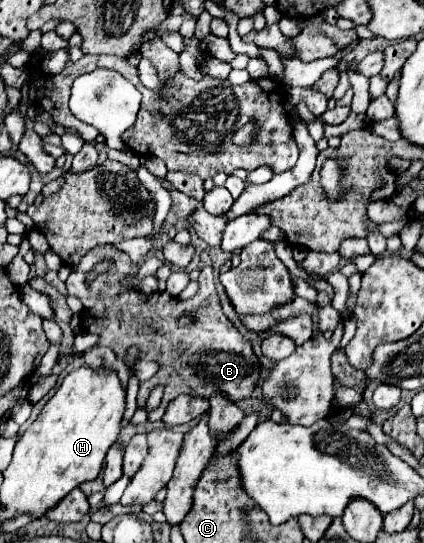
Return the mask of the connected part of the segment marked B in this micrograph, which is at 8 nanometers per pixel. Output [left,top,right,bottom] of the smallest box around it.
[65,246,259,422]

